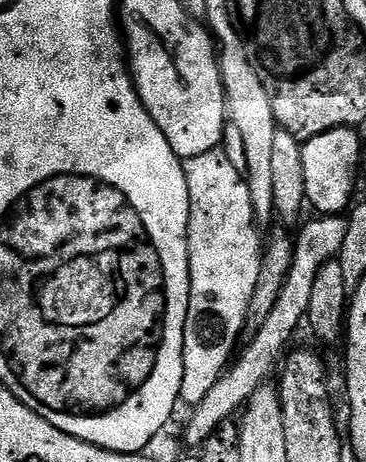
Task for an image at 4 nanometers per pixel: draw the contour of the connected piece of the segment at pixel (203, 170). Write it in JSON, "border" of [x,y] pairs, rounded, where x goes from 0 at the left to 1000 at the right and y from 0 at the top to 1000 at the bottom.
{"border":[[[601,318],[579,320],[566,333],[533,333],[533,342],[503,348],[503,359],[516,405],[516,669],[500,723],[495,866],[533,879],[566,861],[577,835],[628,794],[650,760],[648,734],[669,719],[675,662],[686,636],[697,636],[697,610],[708,610],[719,511],[702,504],[708,487],[686,446],[680,392],[631,359]]]}

